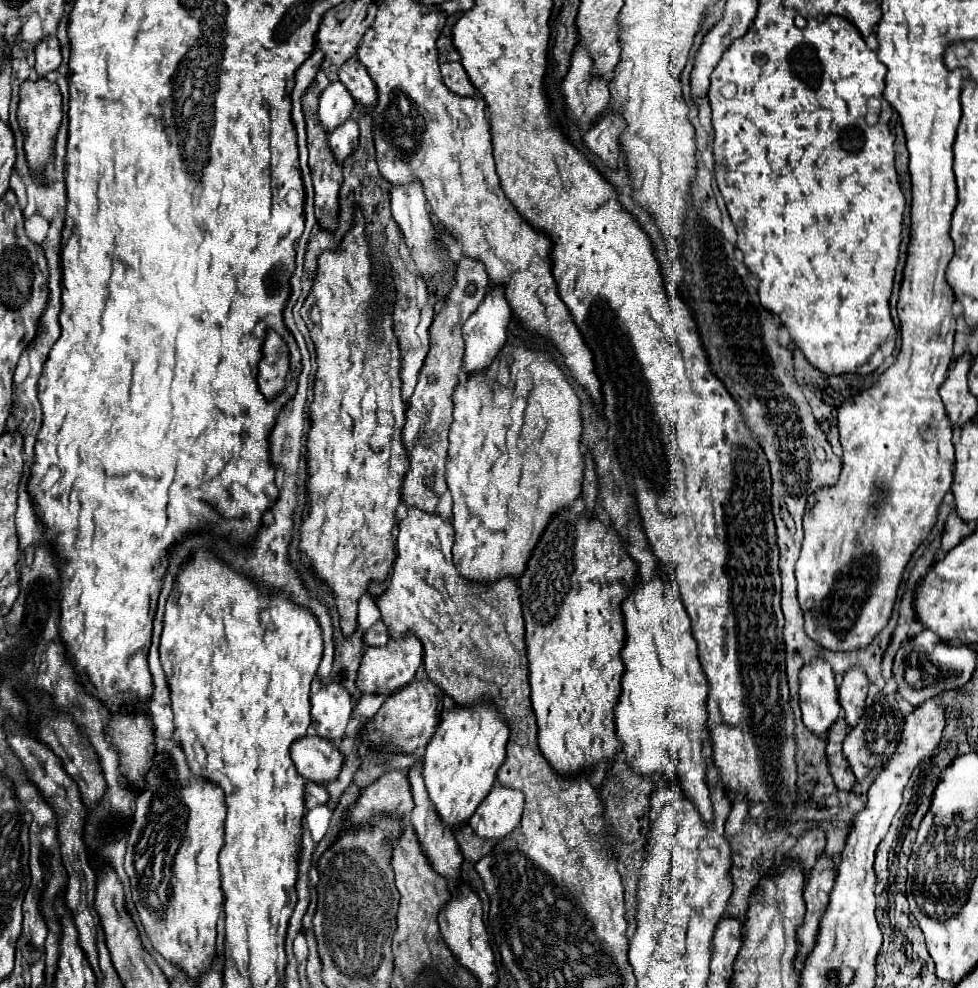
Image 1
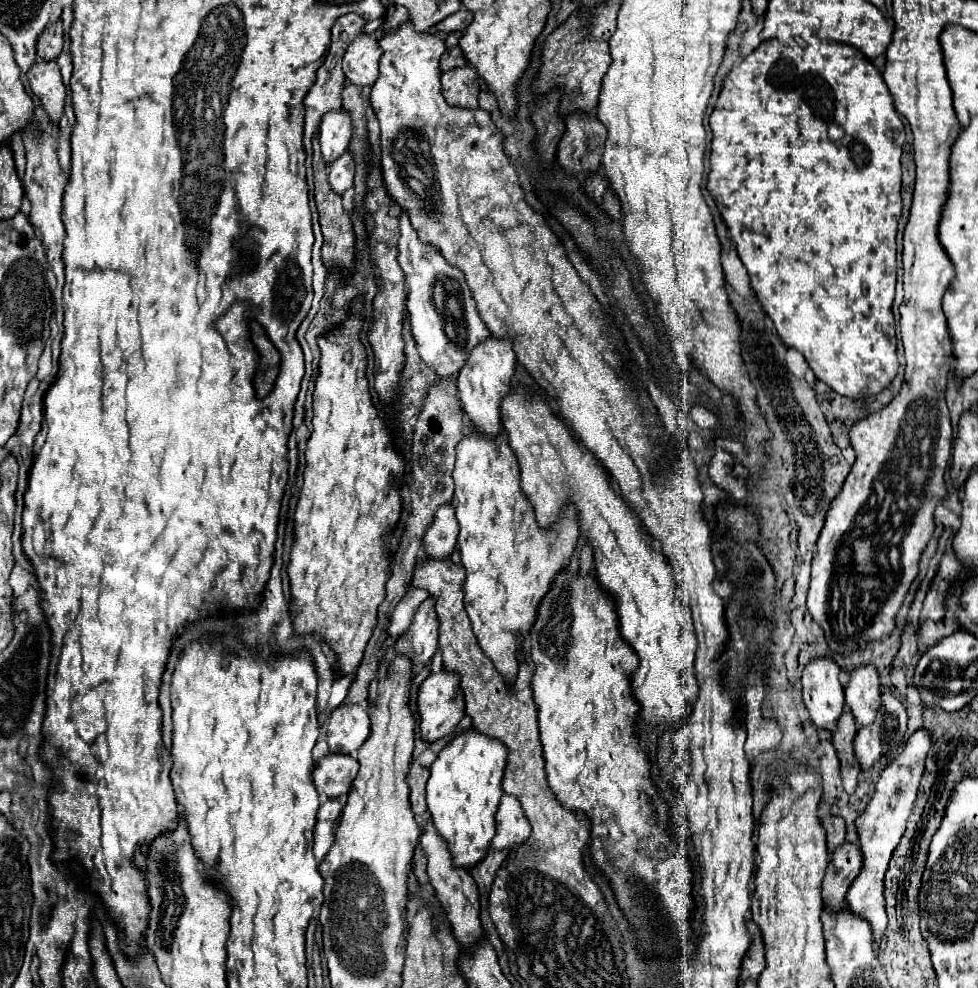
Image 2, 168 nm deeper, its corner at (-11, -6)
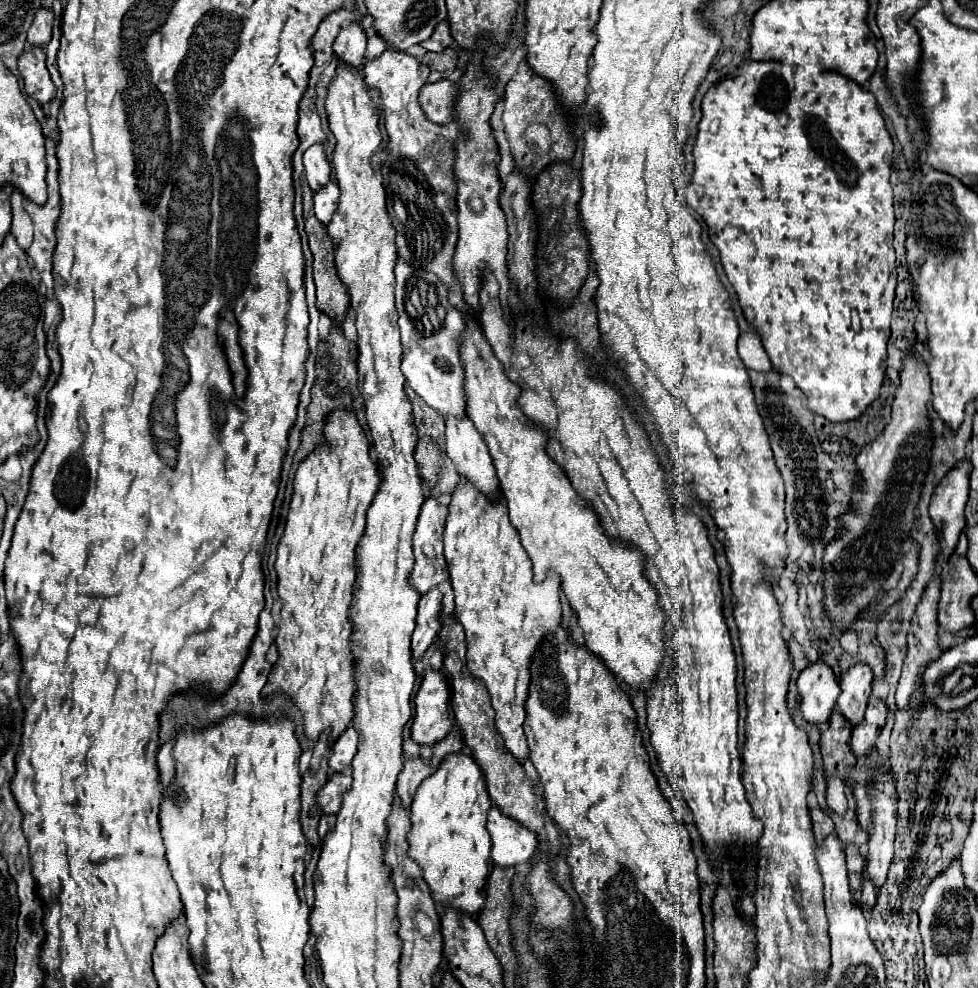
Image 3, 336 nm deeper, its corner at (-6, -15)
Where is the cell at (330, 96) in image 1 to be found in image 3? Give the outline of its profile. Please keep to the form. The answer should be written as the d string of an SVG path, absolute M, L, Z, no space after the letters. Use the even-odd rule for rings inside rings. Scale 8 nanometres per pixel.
M317 142L311 148L307 148L307 152L303 156L303 166L305 166L307 182L313 192L317 192L319 188L323 188L329 182L331 166L329 166L323 142Z

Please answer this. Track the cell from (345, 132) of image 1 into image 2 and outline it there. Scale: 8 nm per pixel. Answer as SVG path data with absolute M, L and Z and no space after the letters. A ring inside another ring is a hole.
M348 151L344 155L340 155L330 165L328 183L330 183L330 189L334 193L338 193L338 195L342 195L346 189L352 187L352 183L354 183L354 161L352 161L352 157L350 157Z

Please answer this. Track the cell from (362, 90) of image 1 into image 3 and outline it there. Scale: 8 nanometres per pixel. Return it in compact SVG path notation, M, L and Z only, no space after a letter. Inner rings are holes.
M353 22L347 28L341 28L333 50L337 54L337 58L351 66L351 68L361 68L363 60L365 60L365 50L367 50L367 36L363 32L363 28L359 26L359 22Z

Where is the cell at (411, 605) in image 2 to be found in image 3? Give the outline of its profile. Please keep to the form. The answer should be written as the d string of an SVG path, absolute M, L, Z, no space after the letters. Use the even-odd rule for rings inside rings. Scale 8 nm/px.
M427 498L421 506L421 514L417 520L417 530L413 536L413 552L415 552L415 566L409 576L409 582L419 594L425 594L427 590L439 586L439 582L449 578L447 570L447 560L443 556L443 528L445 528L445 518L449 510L447 506L441 506L435 498Z

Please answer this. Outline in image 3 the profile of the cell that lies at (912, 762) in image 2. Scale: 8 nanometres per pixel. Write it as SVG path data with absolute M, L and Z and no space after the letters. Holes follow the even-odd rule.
M863 870L863 888L861 888L861 898L859 898L859 906L873 906L875 904L875 884L871 878L867 878L867 872Z

